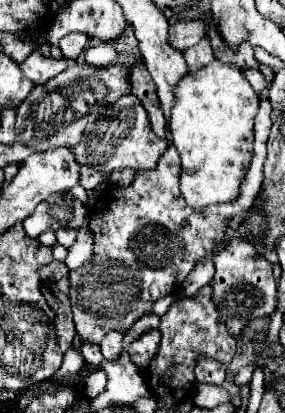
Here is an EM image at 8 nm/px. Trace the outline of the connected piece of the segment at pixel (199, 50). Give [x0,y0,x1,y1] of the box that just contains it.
[184,38,214,72]

